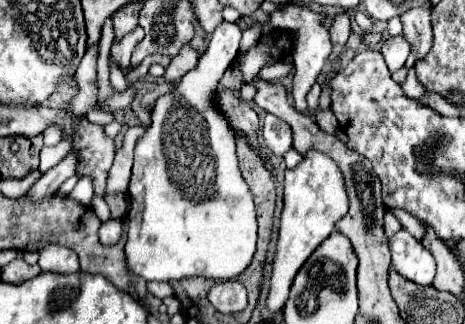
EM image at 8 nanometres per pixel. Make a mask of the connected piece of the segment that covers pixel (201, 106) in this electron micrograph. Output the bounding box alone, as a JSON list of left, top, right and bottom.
[126,22,258,282]

